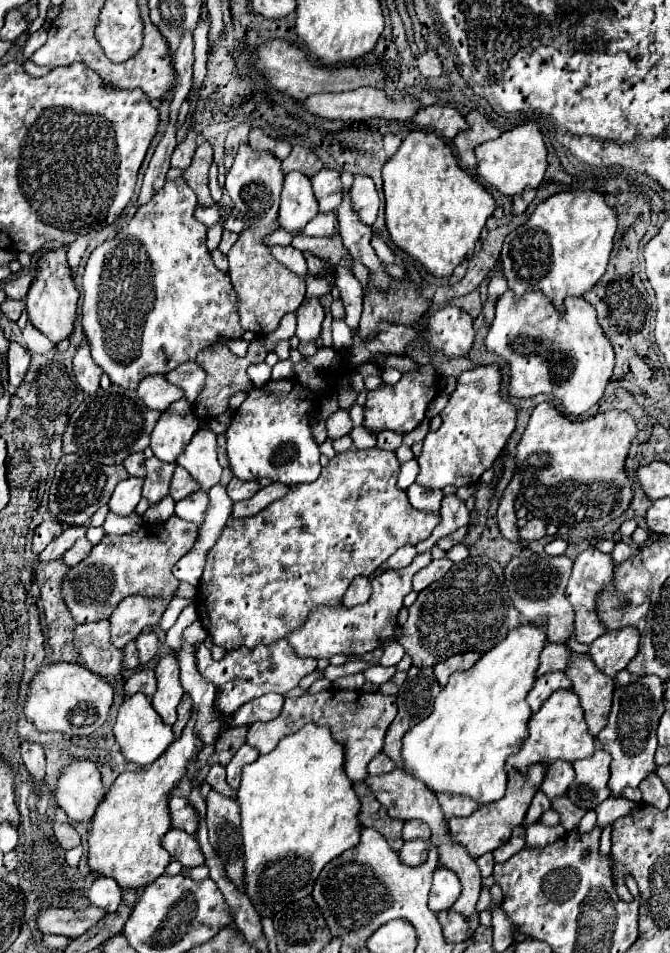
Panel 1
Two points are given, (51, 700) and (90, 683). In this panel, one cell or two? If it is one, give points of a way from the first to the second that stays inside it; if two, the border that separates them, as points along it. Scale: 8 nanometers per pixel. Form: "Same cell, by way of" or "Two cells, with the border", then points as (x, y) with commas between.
Same cell, by way of (75, 683)

